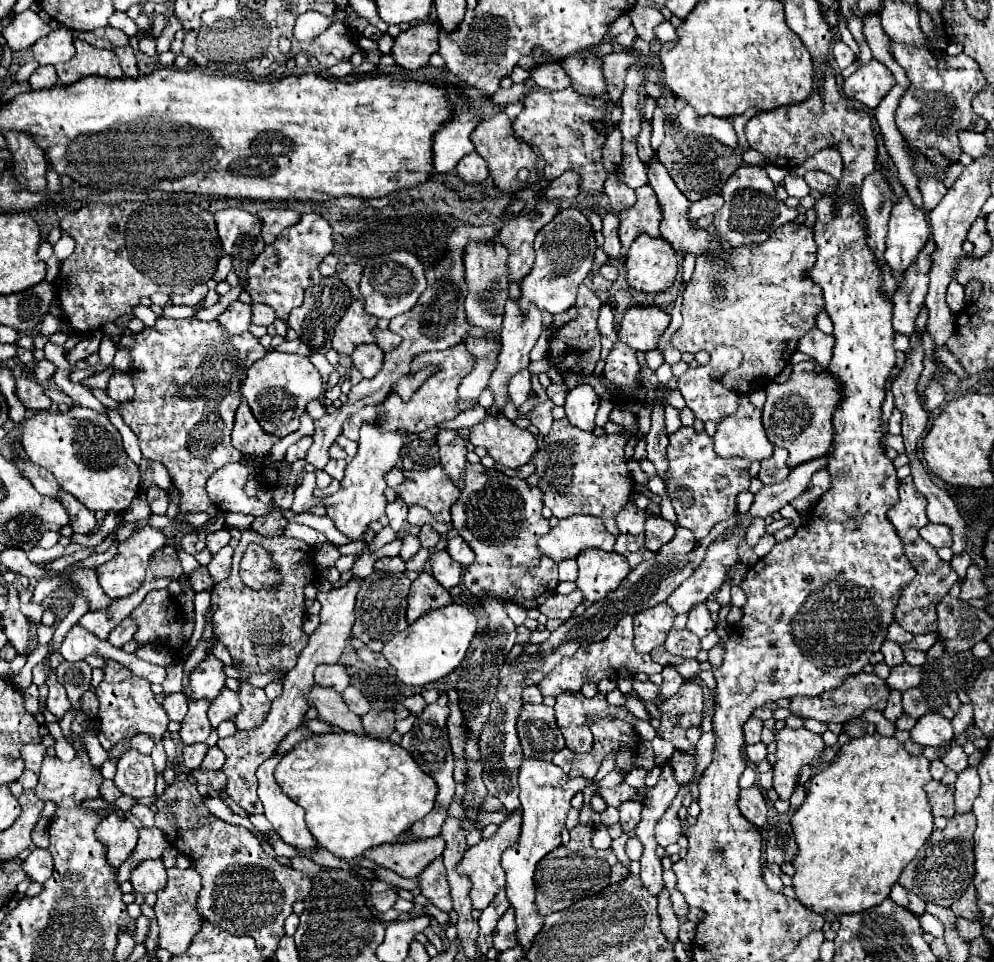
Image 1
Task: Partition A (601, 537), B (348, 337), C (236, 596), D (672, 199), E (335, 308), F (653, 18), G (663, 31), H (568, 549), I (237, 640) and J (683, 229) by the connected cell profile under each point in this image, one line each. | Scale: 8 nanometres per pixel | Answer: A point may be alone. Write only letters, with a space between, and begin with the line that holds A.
A H
B
C I
D J
E
F
G

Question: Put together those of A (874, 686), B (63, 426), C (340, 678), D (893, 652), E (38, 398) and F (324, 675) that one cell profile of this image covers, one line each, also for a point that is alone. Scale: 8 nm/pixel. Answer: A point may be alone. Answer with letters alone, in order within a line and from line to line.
A
B
C F
D
E

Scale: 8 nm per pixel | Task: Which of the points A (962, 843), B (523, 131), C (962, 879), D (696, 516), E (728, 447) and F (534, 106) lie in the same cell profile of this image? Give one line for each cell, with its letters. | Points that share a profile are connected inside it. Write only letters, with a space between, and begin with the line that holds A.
A C
B F
D
E

